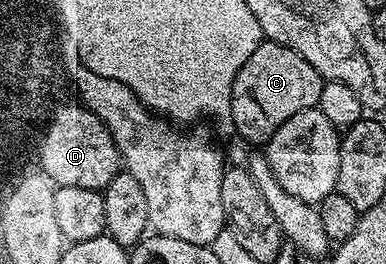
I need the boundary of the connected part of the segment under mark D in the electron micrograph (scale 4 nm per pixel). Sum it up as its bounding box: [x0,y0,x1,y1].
[41,104,120,191]

